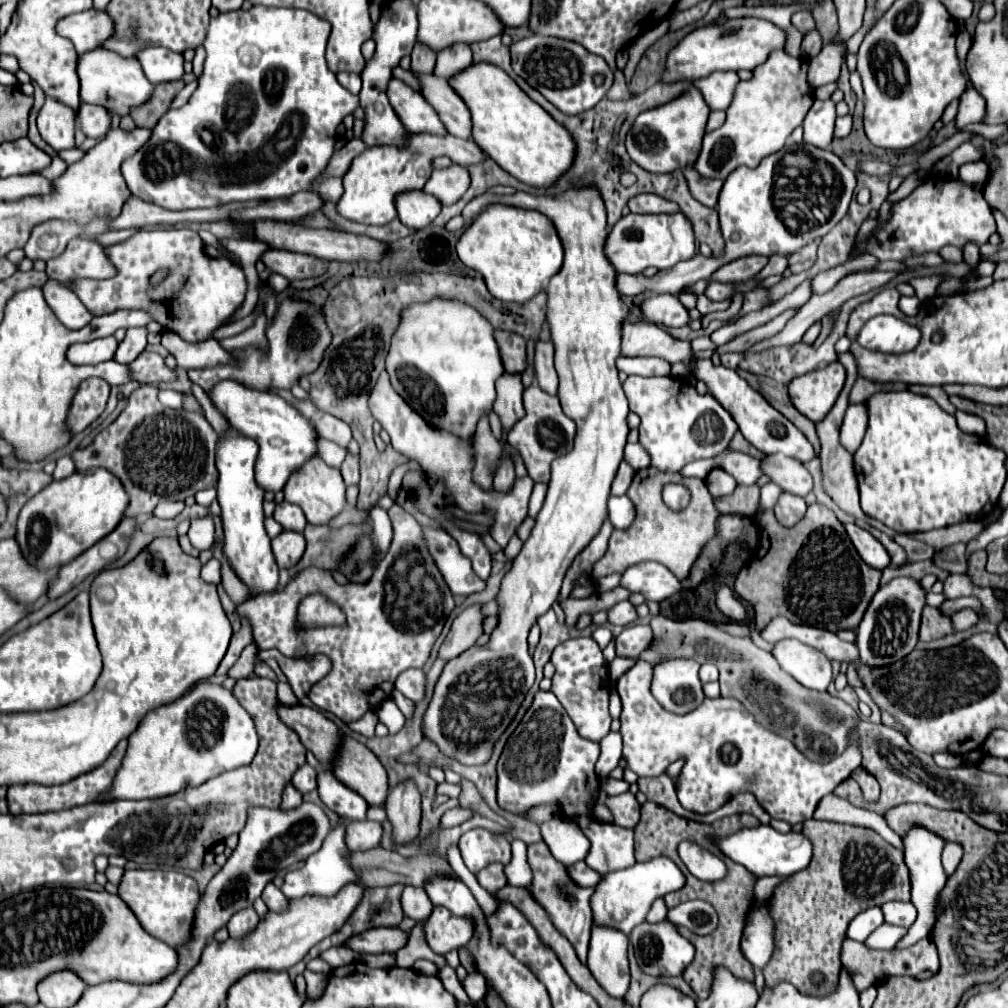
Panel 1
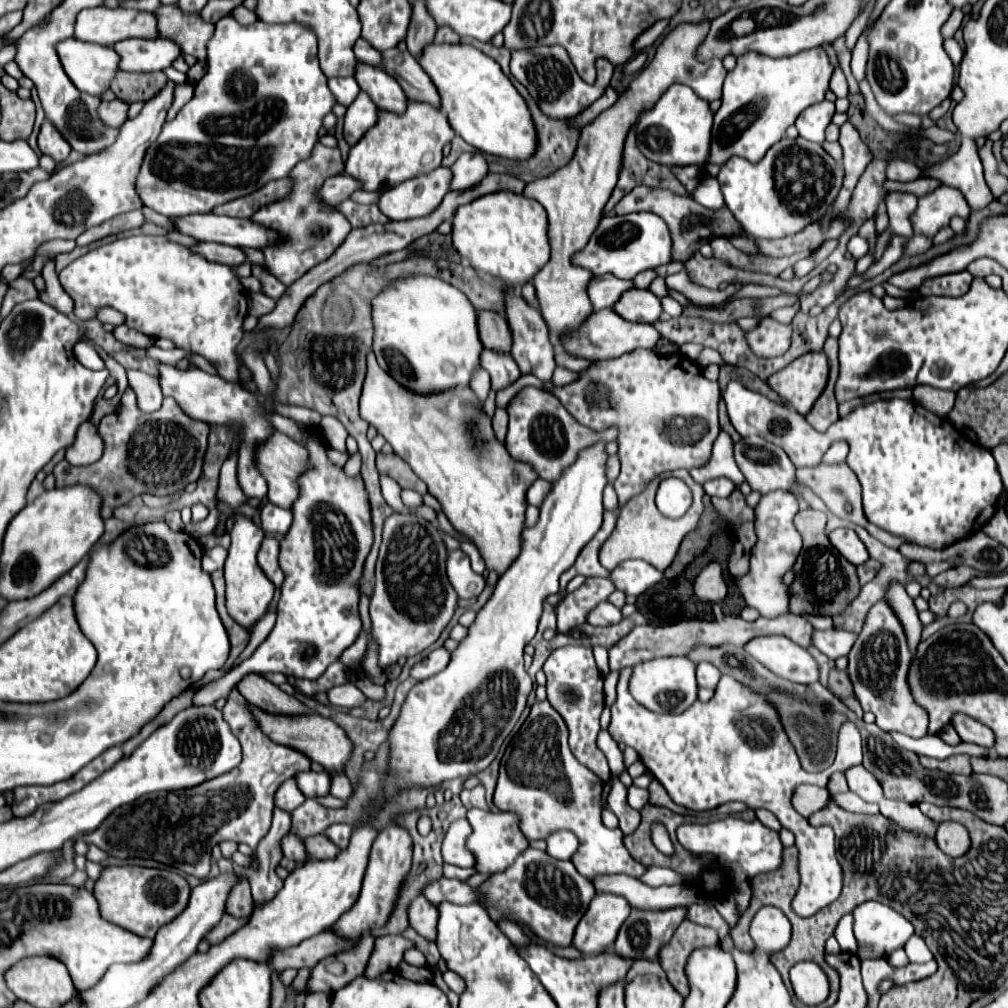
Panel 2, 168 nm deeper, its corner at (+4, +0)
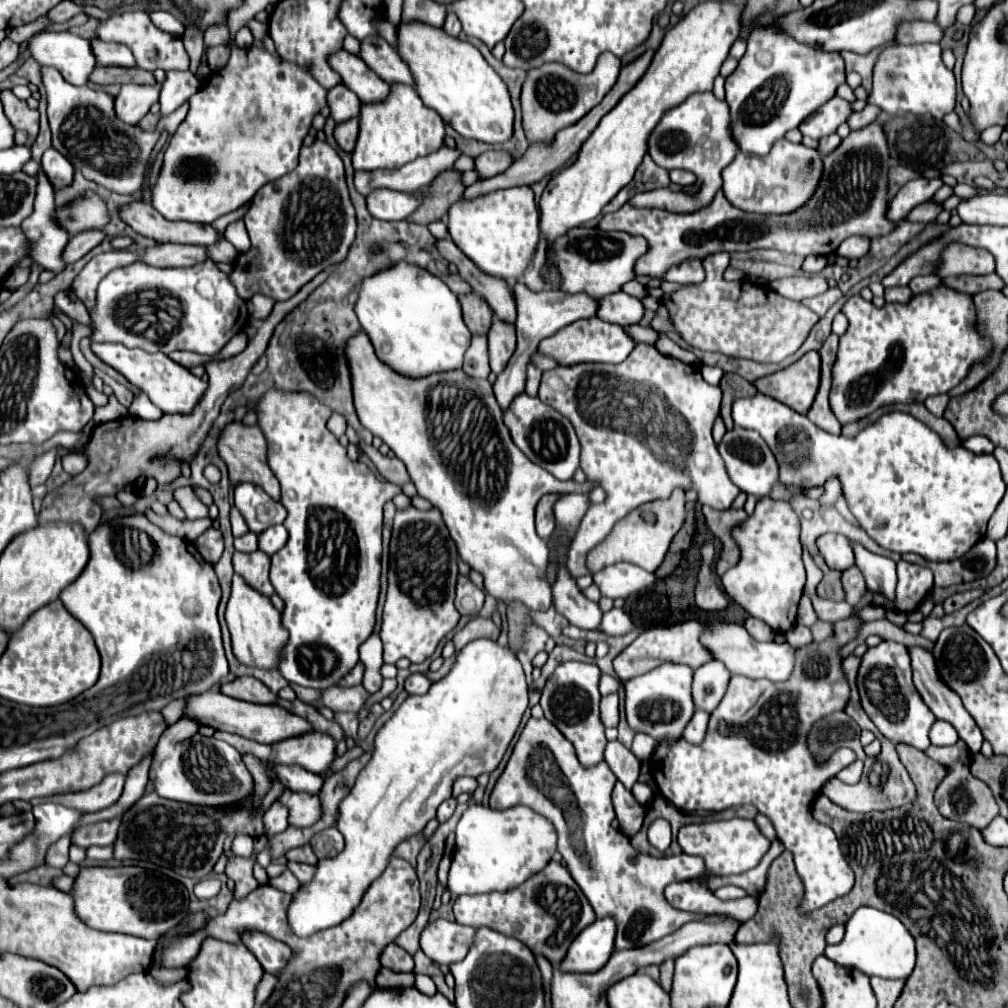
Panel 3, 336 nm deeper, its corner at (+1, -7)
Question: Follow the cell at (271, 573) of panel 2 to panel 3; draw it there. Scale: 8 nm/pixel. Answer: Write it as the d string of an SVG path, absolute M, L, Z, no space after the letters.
M255 550L249 554L235 552L233 564L235 564L235 572L241 574L245 578L245 582L251 584L255 590L261 590L261 594L267 594L267 596L275 594L275 588L269 580L271 558L265 552L261 552L261 550Z

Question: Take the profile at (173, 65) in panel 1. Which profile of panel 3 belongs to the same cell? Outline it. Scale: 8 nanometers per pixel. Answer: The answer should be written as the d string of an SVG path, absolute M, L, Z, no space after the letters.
M91 40L91 48L95 50L99 58L99 66L119 66L119 68L135 68L135 56L131 50L123 44L107 44L107 42L95 42Z

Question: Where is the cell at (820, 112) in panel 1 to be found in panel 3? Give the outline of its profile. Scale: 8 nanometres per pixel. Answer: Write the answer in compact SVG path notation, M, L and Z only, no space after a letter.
M833 96L827 104L823 104L811 118L807 118L799 130L803 136L809 136L809 138L823 138L823 136L829 136L837 130L839 124L843 124L847 118L849 118L851 110L849 110L849 102L841 100L839 96Z

